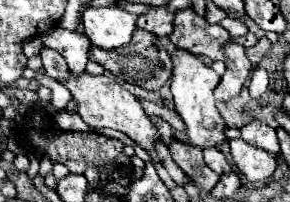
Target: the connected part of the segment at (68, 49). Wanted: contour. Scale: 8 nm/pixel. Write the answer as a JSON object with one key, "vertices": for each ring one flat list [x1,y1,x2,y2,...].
{"vertices":[[54,27,42,35,42,43,46,47,58,49,64,55,68,69,72,73,84,73,86,63,88,63,88,51,92,47,86,33,70,31,64,27]]}

